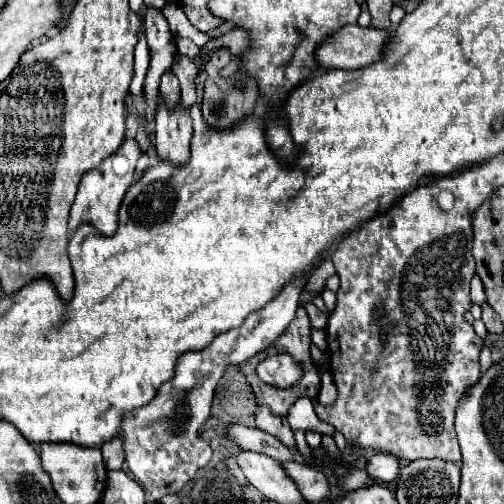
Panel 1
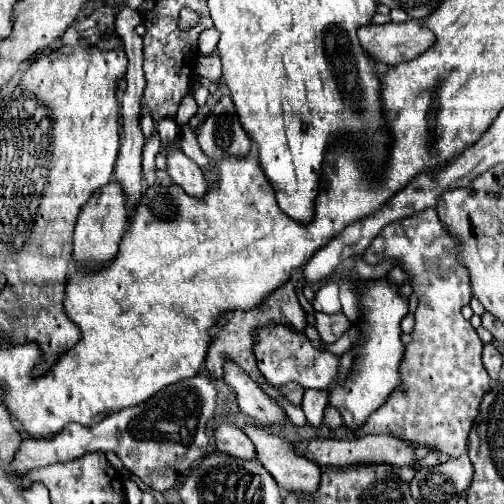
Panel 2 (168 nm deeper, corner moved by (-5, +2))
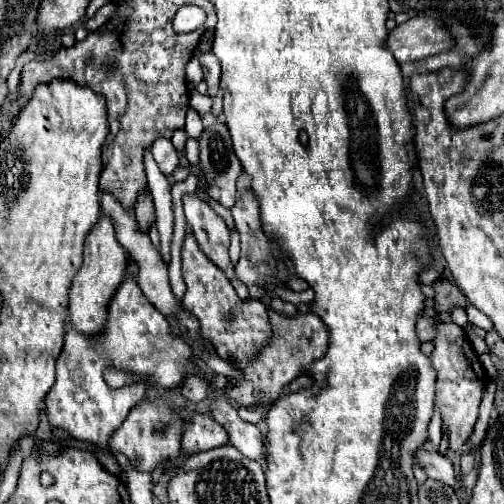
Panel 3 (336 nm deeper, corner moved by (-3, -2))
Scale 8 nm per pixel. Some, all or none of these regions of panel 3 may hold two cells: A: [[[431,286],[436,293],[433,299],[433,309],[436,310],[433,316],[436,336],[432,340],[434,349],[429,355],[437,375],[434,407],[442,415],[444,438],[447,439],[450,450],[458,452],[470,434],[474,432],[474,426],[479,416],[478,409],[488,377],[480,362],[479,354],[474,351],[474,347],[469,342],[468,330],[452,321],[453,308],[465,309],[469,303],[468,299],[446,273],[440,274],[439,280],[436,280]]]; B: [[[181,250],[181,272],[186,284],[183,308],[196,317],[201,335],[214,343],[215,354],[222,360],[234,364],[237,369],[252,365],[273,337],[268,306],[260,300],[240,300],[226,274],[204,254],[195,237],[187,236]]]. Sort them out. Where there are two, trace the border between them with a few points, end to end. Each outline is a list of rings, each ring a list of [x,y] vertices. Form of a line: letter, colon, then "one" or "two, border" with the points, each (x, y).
A: one
B: one

